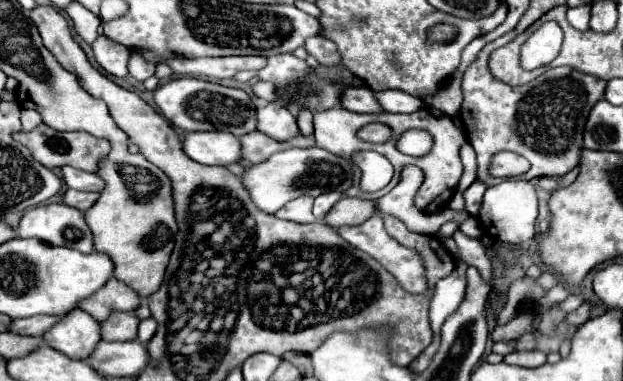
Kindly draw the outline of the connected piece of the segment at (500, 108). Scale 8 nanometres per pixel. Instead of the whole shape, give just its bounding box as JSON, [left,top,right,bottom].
[458,41,606,187]

